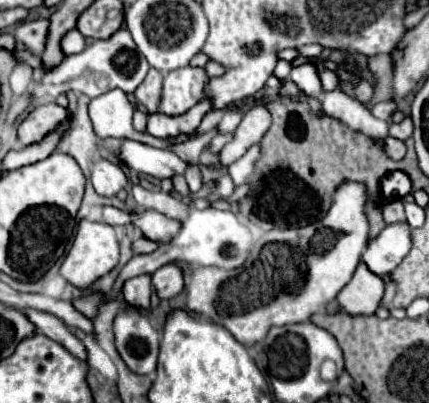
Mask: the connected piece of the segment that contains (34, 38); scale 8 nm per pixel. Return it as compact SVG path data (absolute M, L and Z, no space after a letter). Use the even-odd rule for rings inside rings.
M38 18L32 22L22 22L16 28L16 40L22 40L22 44L34 54L40 56L44 52L44 44L48 38L48 20Z

